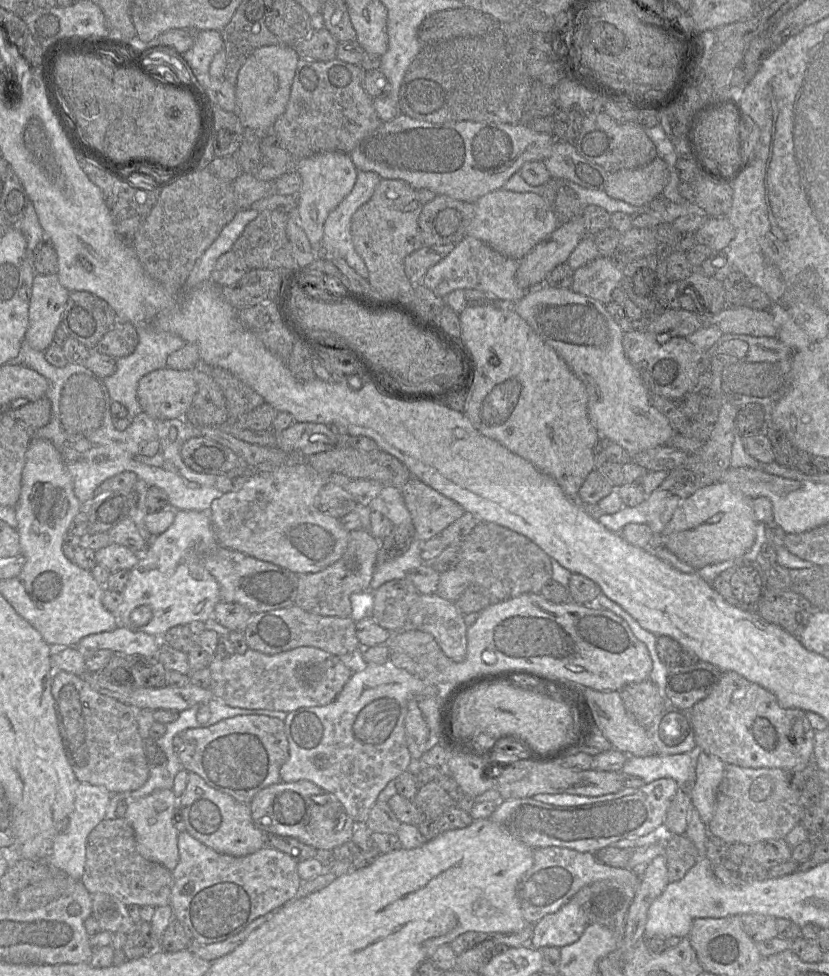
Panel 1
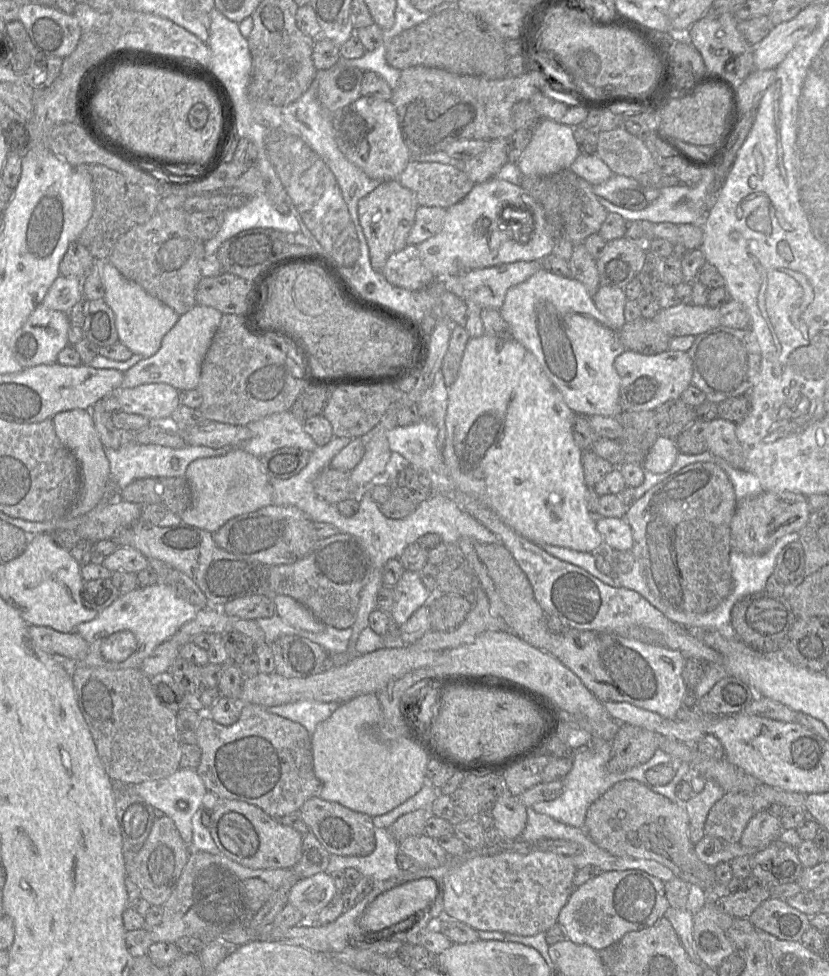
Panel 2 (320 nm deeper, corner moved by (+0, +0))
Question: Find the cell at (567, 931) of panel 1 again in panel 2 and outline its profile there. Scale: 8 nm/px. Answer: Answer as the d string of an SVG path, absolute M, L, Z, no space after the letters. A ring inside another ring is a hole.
M641 870L601 872L597 877L575 888L557 918L566 931L568 940L575 944L587 945L601 951L616 946L622 937L631 931L638 931L654 925L664 917L669 903L665 896L665 883Z

